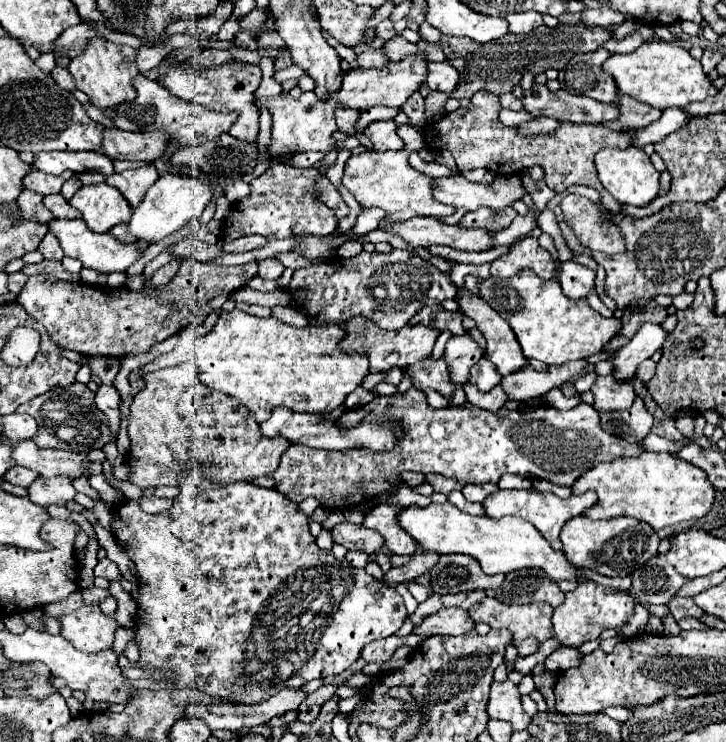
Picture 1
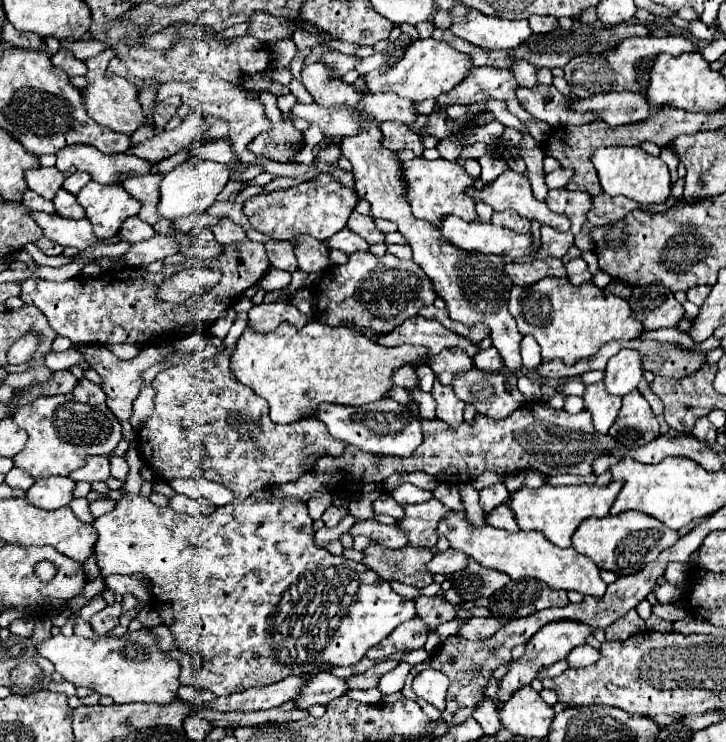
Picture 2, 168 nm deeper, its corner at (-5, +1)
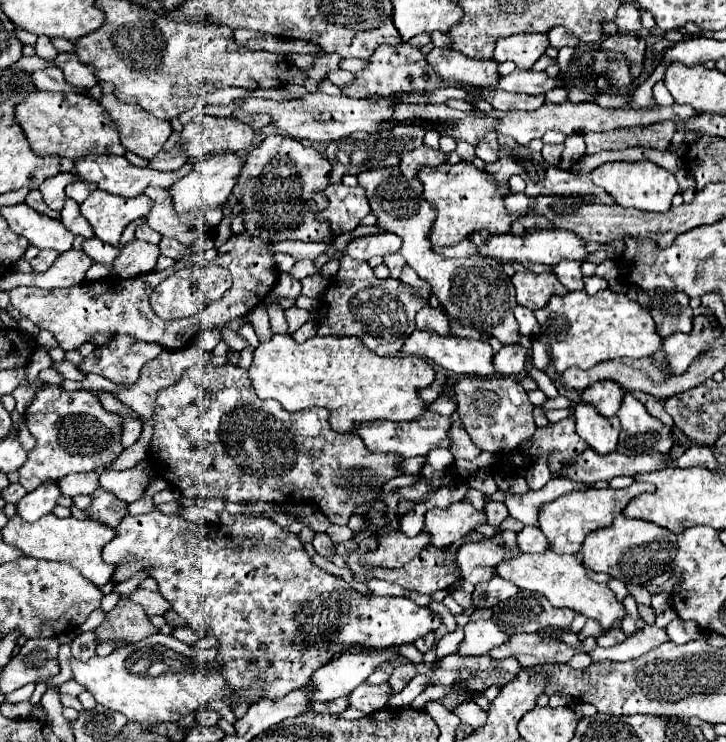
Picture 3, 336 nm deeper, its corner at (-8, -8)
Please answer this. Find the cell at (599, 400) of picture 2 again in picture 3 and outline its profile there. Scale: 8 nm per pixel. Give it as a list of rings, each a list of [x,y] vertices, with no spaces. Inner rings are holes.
[[[577,404],[575,410],[575,420],[577,420],[577,432],[579,436],[599,454],[609,454],[617,446],[617,436],[619,436],[619,418],[611,416],[605,418],[597,412],[593,404]]]

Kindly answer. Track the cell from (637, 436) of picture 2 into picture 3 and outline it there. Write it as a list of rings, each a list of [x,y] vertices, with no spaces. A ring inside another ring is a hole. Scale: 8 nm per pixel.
[[[629,392],[625,394],[617,416],[621,420],[617,452],[637,456],[637,454],[669,452],[673,448],[671,428],[653,418],[645,410],[645,406],[637,398],[633,398],[633,394]]]

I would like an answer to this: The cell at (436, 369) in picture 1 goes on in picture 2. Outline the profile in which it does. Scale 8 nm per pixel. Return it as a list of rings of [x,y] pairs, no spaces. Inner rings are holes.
[[[434,381],[432,397],[436,399],[436,417],[450,425],[450,429],[456,429],[460,423],[464,423],[464,403],[454,395],[450,385],[442,385],[440,381]]]

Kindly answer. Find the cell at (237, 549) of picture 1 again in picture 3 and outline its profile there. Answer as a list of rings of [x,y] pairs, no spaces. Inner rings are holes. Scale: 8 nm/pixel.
[[[149,512],[149,514],[139,514],[139,516],[125,516],[121,520],[121,524],[115,528],[115,538],[103,548],[103,560],[115,566],[115,572],[111,576],[113,584],[121,584],[129,578],[133,578],[135,574],[149,570],[149,576],[157,580],[159,584],[159,592],[163,594],[163,598],[167,598],[167,602],[173,606],[173,610],[187,622],[187,626],[191,630],[205,630],[203,636],[213,636],[217,638],[217,662],[219,662],[219,674],[225,678],[227,686],[231,688],[231,692],[227,696],[223,696],[221,700],[229,704],[229,708],[233,710],[235,718],[243,718],[243,714],[247,714],[249,710],[249,702],[241,700],[237,696],[239,690],[249,688],[255,682],[263,682],[263,698],[283,698],[287,696],[291,690],[301,688],[307,678],[323,664],[331,662],[335,656],[349,652],[351,648],[371,648],[371,646],[391,646],[391,644],[407,644],[407,642],[415,642],[417,638],[425,636],[427,632],[435,630],[441,622],[441,618],[437,614],[433,614],[427,606],[417,606],[413,600],[405,598],[405,596],[377,596],[377,594],[361,594],[357,590],[353,590],[343,578],[333,576],[329,572],[325,572],[323,568],[315,566],[313,560],[307,556],[303,542],[299,540],[299,534],[287,532],[285,528],[281,528],[275,520],[267,518],[267,516],[253,516],[253,514],[235,514],[235,522],[231,526],[227,526],[227,530],[219,530],[223,526],[215,526],[213,530],[201,524],[193,524],[193,522],[185,522],[179,516],[165,516],[161,512]]]

